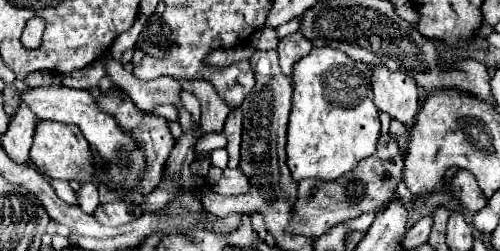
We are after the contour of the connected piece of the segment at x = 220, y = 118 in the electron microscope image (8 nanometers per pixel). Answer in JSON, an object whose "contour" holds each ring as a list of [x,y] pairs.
{"contour":[[[178,80],[178,82],[180,82],[184,90],[192,92],[202,104],[202,122],[200,122],[202,132],[204,134],[222,132],[224,120],[230,114],[230,108],[222,102],[218,92],[206,80]]]}

